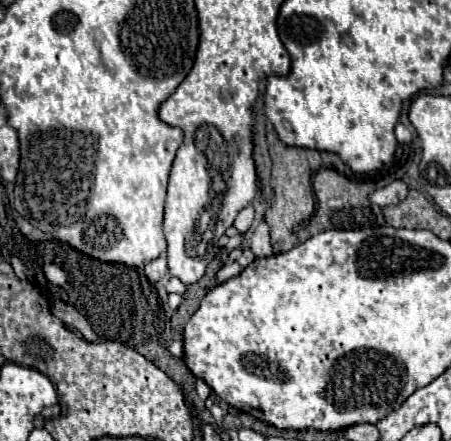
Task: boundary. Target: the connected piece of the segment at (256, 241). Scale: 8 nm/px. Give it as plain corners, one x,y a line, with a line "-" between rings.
261,222
255,232
253,232
253,238
251,238
251,252
257,256
257,258
267,258
273,254
271,250
271,242
269,242
269,226
265,222

